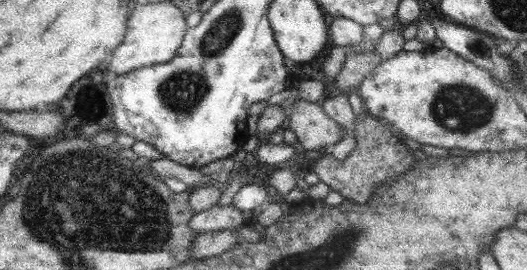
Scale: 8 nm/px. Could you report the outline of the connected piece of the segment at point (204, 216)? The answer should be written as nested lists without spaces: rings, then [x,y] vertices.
[[[218,203],[208,211],[194,214],[189,225],[196,234],[234,230],[245,225],[248,216],[234,204],[224,207]]]

